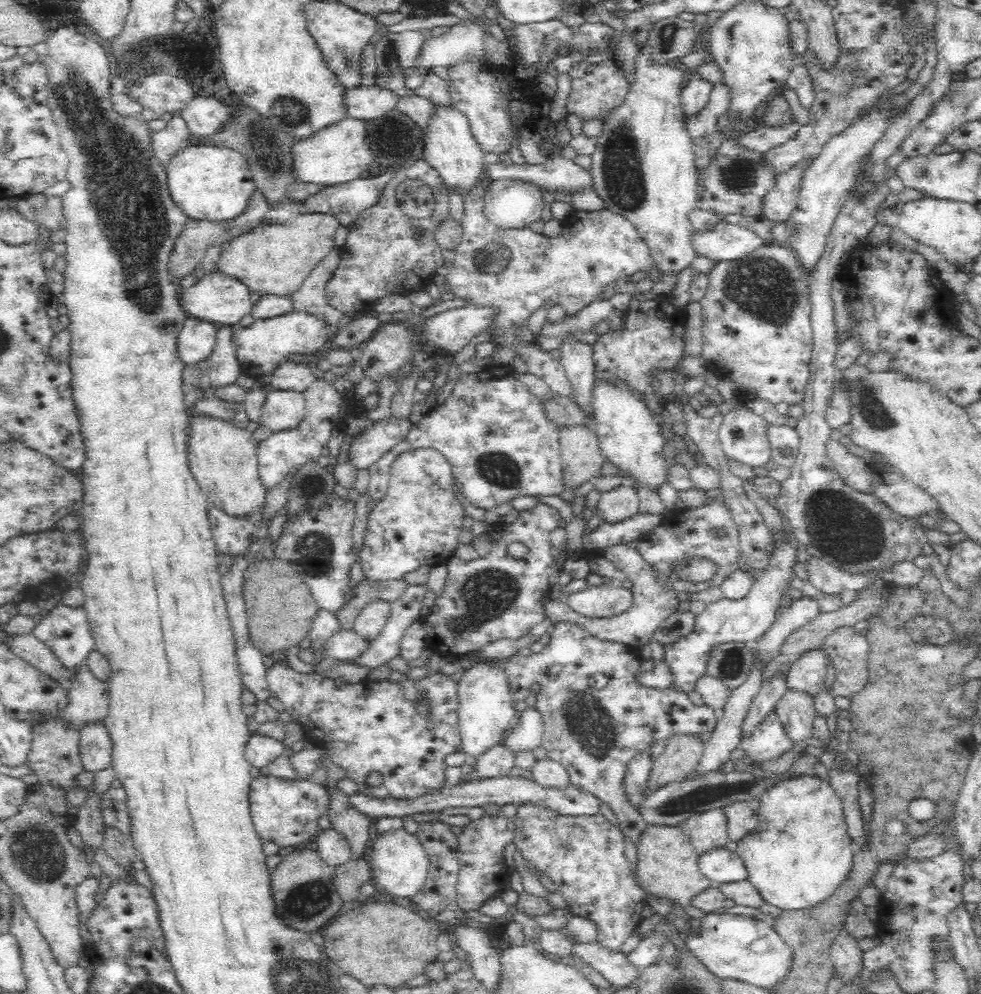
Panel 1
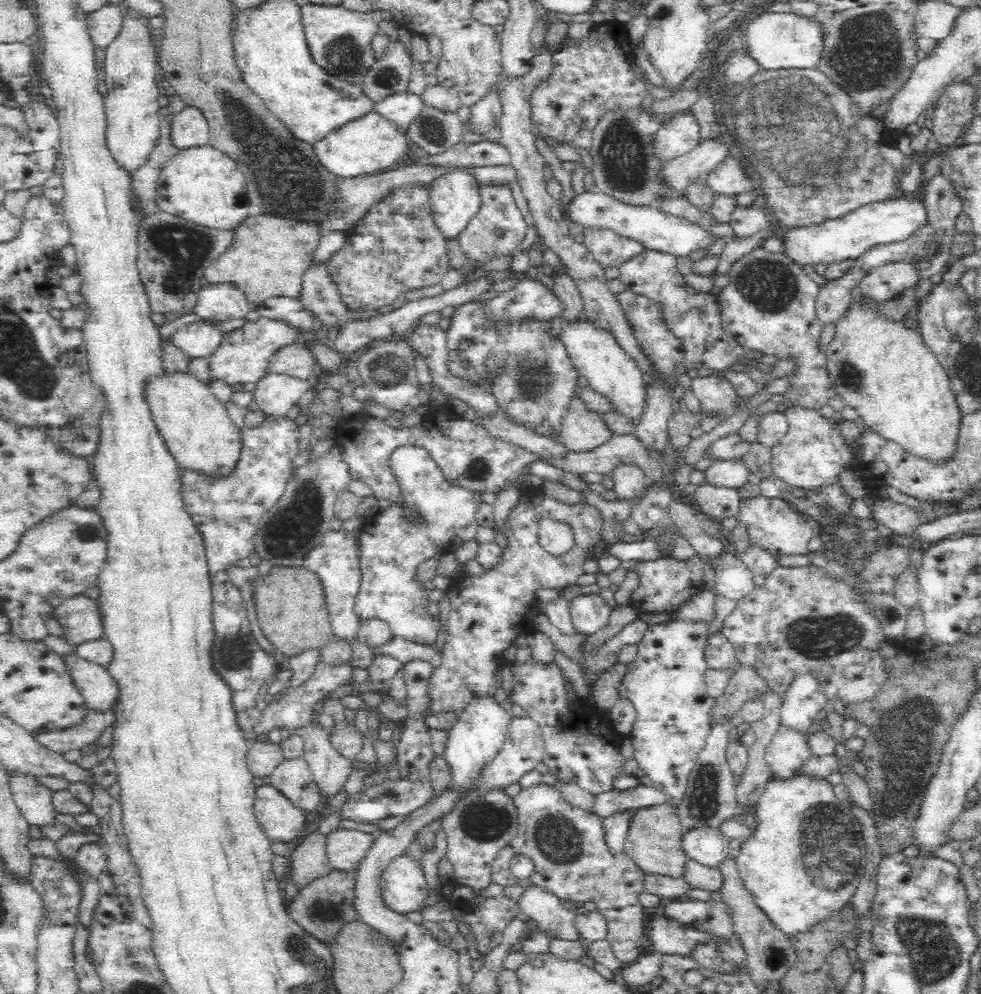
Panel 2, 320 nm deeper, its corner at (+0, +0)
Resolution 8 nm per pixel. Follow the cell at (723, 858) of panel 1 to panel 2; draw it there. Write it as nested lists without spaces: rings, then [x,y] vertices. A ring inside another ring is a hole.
[[[697,828],[689,830],[683,838],[683,849],[689,860],[692,860],[708,868],[717,868],[720,863],[727,861],[732,855],[730,851],[730,838],[726,836],[719,828]]]

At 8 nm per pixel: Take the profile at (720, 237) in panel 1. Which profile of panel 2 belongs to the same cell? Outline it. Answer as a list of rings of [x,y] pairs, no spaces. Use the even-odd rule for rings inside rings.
[[[586,192],[580,196],[575,196],[569,205],[567,215],[571,223],[580,226],[609,228],[622,236],[640,241],[646,249],[671,254],[675,257],[688,256],[696,250],[706,250],[710,246],[714,248],[723,239],[708,230],[704,230],[698,223],[691,220],[672,216],[660,209],[654,209],[654,207],[629,207],[608,195],[596,192]]]

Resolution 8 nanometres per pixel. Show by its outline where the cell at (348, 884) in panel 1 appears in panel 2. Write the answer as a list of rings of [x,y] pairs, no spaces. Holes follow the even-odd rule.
[[[333,869],[326,876],[318,877],[297,892],[288,908],[289,915],[298,921],[298,924],[301,924],[310,935],[330,944],[344,924],[359,918],[353,903],[357,876],[357,869],[346,871]]]

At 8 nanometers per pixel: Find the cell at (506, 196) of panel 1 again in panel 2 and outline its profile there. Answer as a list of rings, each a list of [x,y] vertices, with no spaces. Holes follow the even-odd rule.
[[[488,182],[480,187],[481,207],[478,214],[459,234],[461,247],[478,263],[488,263],[495,255],[511,254],[512,249],[521,243],[527,229],[522,212],[512,195],[512,188],[506,182]]]

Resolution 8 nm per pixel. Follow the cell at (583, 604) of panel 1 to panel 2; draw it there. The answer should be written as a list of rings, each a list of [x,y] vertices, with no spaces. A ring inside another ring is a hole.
[[[598,594],[576,596],[569,602],[570,615],[577,632],[594,634],[604,628],[614,614],[614,607]]]

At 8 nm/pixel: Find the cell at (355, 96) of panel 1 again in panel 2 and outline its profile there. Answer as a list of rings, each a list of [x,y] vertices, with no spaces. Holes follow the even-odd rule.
[[[407,90],[404,92],[390,92],[386,96],[371,102],[370,110],[380,114],[394,124],[400,131],[406,131],[410,122],[420,113],[422,99]]]

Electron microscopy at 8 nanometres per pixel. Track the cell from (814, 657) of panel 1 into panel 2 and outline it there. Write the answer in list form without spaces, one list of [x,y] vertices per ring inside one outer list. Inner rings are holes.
[[[800,672],[783,693],[781,724],[811,734],[819,715],[825,713],[826,702],[827,696],[817,677],[810,672]]]

